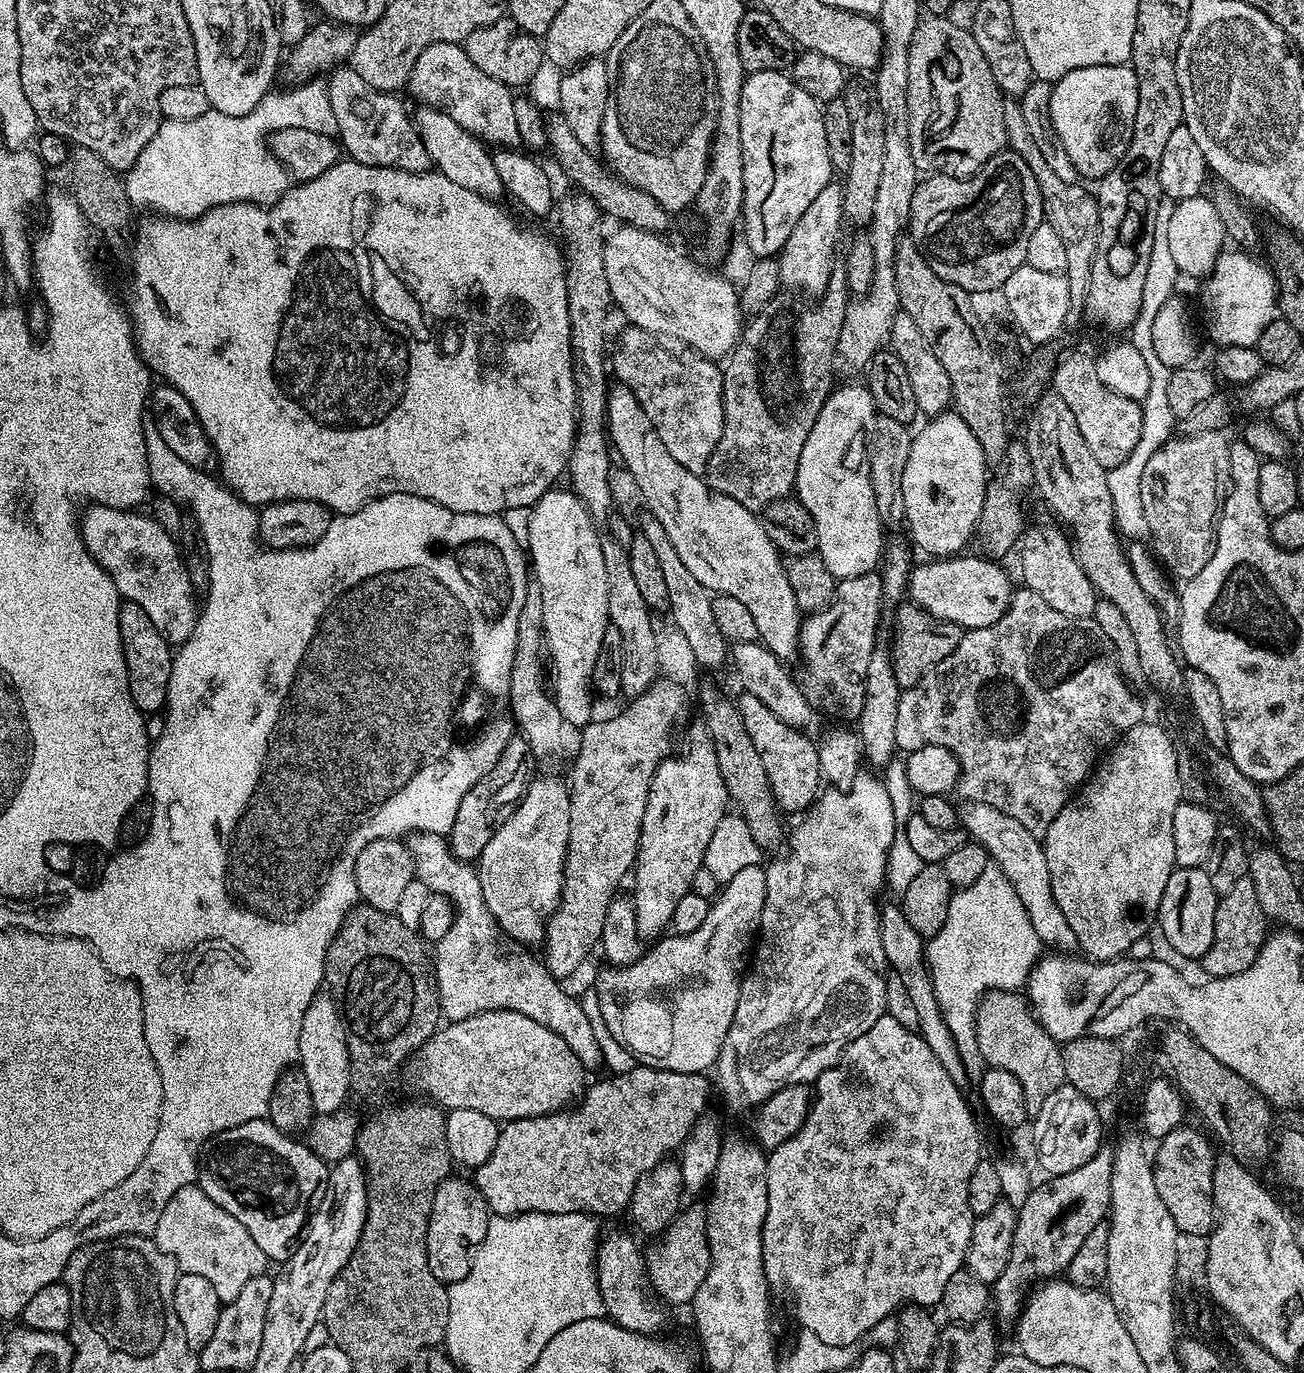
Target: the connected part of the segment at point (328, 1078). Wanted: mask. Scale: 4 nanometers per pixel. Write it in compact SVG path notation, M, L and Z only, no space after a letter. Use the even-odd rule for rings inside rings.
M318 994L306 1006L306 1014L302 1014L302 1030L298 1034L298 1067L302 1074L306 1074L306 1083L310 1085L310 1098L312 1107L317 1113L327 1114L339 1112L345 1107L344 1099L352 1088L352 1067L348 1057L348 1032L344 1028L344 1019L340 1017L340 1011L331 995Z

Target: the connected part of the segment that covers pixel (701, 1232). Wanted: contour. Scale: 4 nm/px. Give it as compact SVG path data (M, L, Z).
M703 1203L681 1207L680 1212L670 1222L668 1231L655 1241L652 1249L645 1251L645 1270L648 1272L648 1282L657 1297L684 1296L691 1298L698 1294L698 1286L702 1286L702 1278L712 1265L710 1246L706 1226L708 1225L708 1210Z

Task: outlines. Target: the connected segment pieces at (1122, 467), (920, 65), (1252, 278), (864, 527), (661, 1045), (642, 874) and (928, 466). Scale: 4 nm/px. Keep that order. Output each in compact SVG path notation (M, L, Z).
M1161 203L1158 210L1158 218L1154 226L1154 246L1150 250L1150 266L1146 270L1146 282L1142 286L1142 306L1138 318L1130 329L1130 342L1146 358L1146 367L1150 369L1150 390L1142 401L1144 421L1142 422L1142 434L1138 438L1138 444L1134 450L1130 450L1130 458L1122 462L1116 468L1107 469L1110 498L1116 507L1116 527L1129 541L1144 542L1149 539L1146 526L1146 510L1142 510L1142 498L1140 497L1140 479L1142 470L1146 470L1146 462L1150 462L1150 454L1158 450L1167 440L1173 439L1174 429L1177 427L1178 418L1170 410L1170 401L1166 395L1166 385L1170 383L1172 369L1158 358L1154 352L1154 343L1151 338L1151 327L1158 312L1165 306L1168 299L1177 291L1176 279L1181 279L1182 274L1174 262L1174 254L1170 251L1170 214L1172 204Z
M925 15L920 24L914 30L914 38L910 42L910 86L908 87L910 98L910 154L914 158L914 166L920 174L939 174L941 176L953 176L954 178L966 178L973 176L979 168L994 154L1005 151L1008 139L1006 138L1006 118L1004 117L1004 101L999 86L991 73L990 65L982 54L981 47L974 40L974 34L964 25L955 24L948 16Z
M1225 250L1216 259L1216 265L1203 281L1204 289L1200 292L1200 308L1204 311L1204 324L1208 327L1208 336L1220 348L1230 346L1256 345L1258 338L1262 338L1262 330L1270 326L1270 322L1278 316L1278 297L1276 295L1276 276L1267 263L1258 261L1244 250Z
M863 383L833 387L828 393L828 401L822 406L806 438L806 446L802 446L802 458L798 458L794 492L813 520L814 530L817 532L815 551L822 558L826 570L830 570L830 574L835 576L837 581L858 578L858 574L877 571L886 547L886 526L880 520L878 506L874 502L874 486L870 482L868 465L870 437L876 429L877 415L874 398Z
M760 864L746 866L717 891L709 903L706 919L702 921L702 926L698 926L698 930L685 936L665 935L657 939L649 947L653 948L649 952L647 949L634 963L604 966L601 970L600 977L596 980L599 1019L610 1026L610 1034L621 1040L643 1067L704 1074L715 1065L722 1042L726 1042L726 1030L730 1030L730 1022L734 1022L740 981L758 936L765 902L764 868Z
M703 743L690 745L681 756L661 760L650 782L630 891L638 934L648 942L655 941L671 925L678 898L692 890L694 874L704 866L706 846L710 846L714 829L730 808L718 758L711 743Z
M954 410L941 412L931 417L928 425L912 437L910 458L906 458L906 470L902 470L902 498L904 499L904 518L906 528L912 531L911 543L921 548L932 558L947 558L963 553L964 543L973 539L976 523L982 514L984 493L988 490L990 479L989 465L984 462L982 446L978 446L978 438L974 438L970 426L962 422L960 415Z

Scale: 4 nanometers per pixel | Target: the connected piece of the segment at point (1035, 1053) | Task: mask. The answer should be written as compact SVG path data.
M1019 991L987 992L980 999L980 1005L976 1008L976 1041L987 1067L1010 1070L1010 1074L1018 1078L1026 1094L1029 1117L1039 1117L1045 1111L1048 1099L1066 1083L1061 1045L1040 1025L1027 995Z

